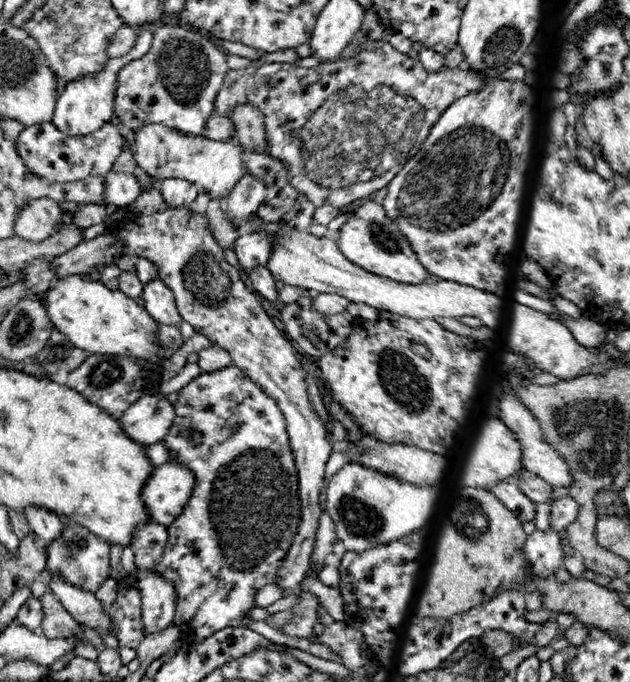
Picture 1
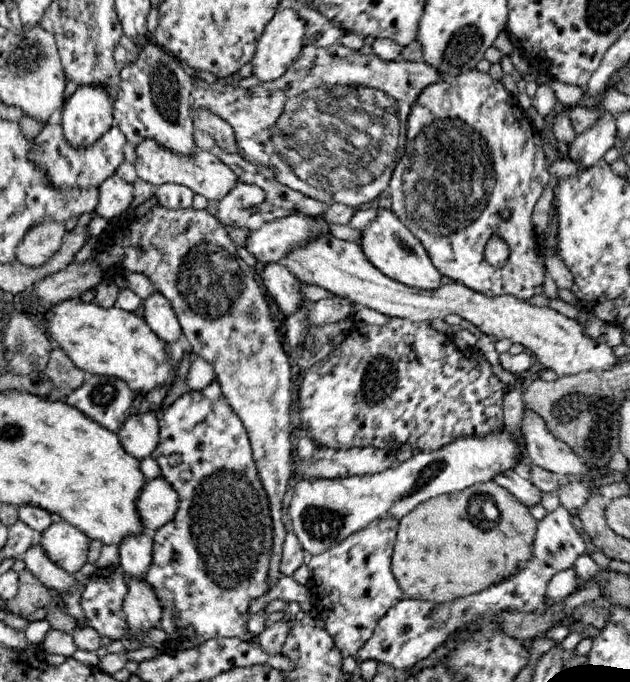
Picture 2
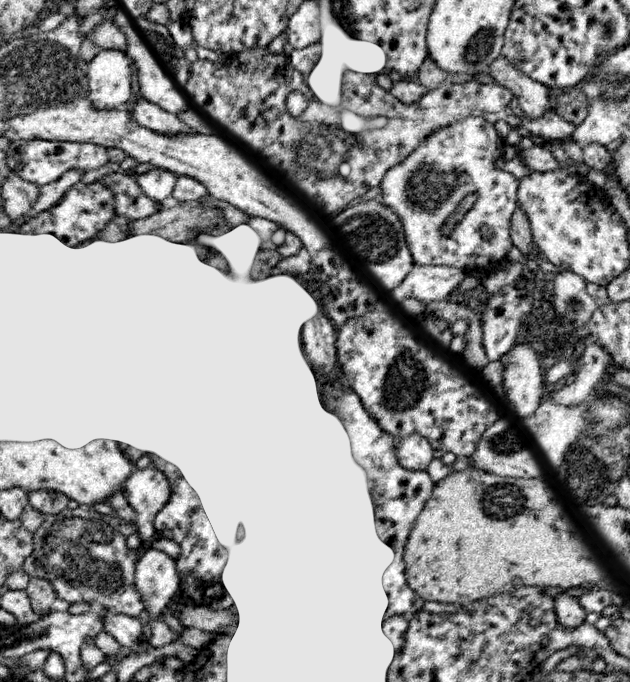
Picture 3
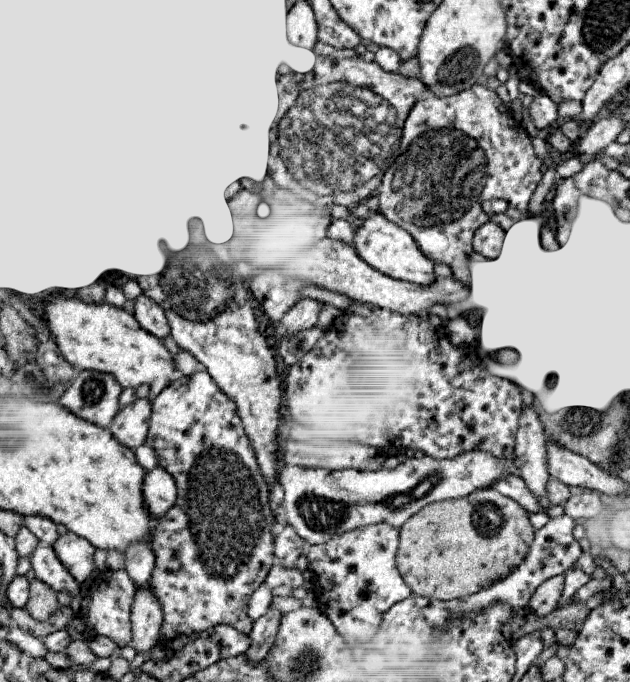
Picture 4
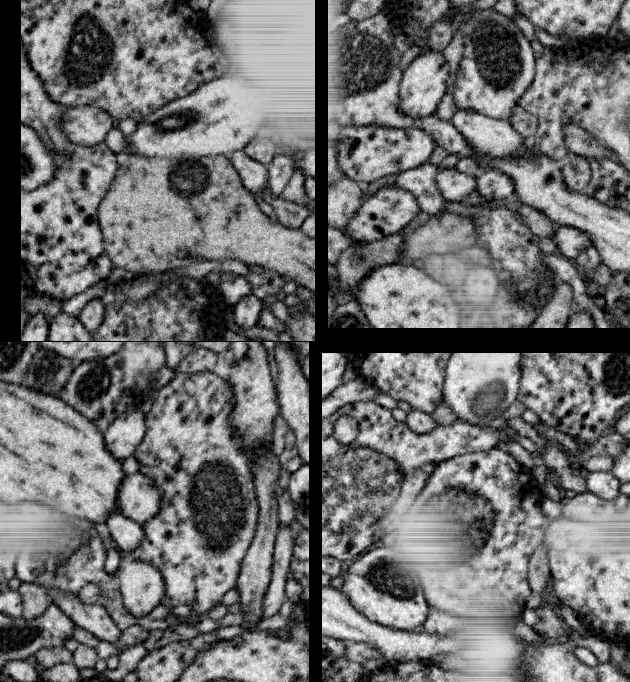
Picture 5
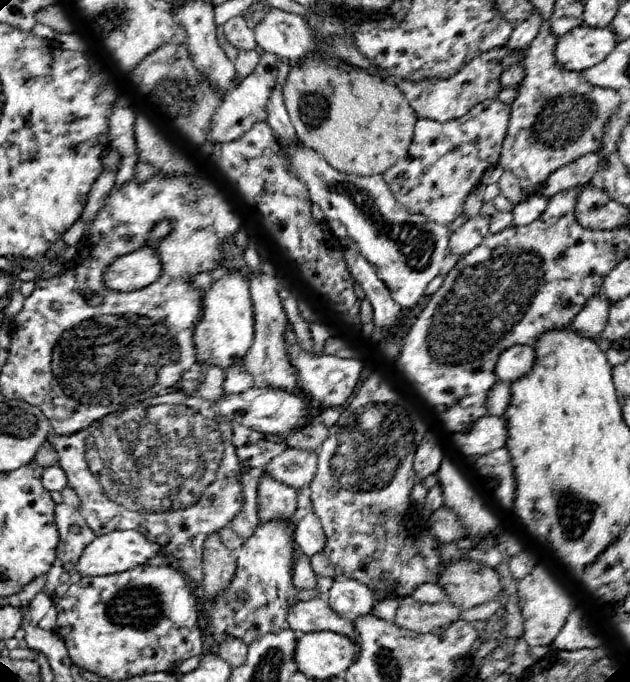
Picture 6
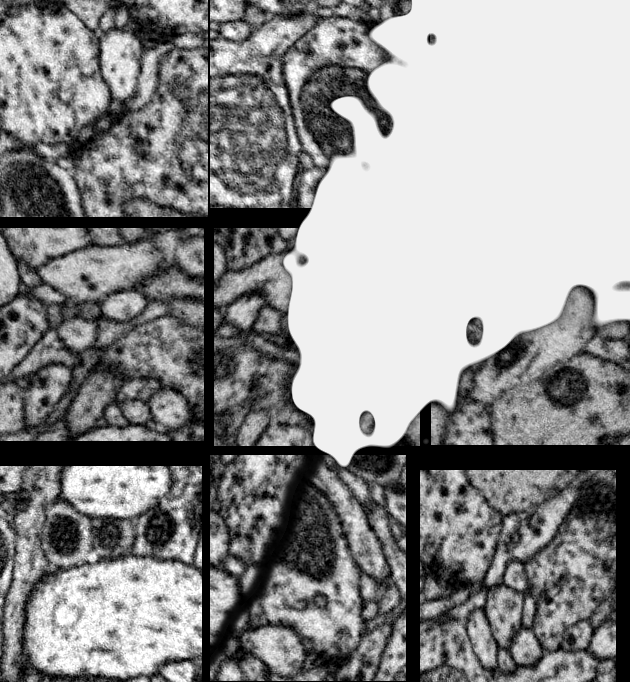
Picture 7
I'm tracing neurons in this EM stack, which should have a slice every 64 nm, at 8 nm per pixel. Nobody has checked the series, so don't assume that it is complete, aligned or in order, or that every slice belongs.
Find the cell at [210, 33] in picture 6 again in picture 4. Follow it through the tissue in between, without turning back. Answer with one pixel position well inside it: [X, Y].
[572, 470]

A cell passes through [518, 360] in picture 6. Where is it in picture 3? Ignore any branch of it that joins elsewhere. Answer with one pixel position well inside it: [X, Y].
[148, 491]

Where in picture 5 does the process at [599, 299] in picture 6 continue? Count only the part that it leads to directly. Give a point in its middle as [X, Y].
[128, 535]

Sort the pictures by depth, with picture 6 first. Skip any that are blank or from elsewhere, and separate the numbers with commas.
6, 4, 2, 1, 7, 5, 3

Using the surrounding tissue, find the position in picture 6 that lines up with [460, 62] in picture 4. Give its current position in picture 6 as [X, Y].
[1, 423]

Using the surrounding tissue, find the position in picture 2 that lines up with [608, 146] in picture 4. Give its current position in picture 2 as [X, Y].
[611, 142]

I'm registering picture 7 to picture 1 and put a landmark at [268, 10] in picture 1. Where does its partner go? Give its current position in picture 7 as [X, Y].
[58, 98]

